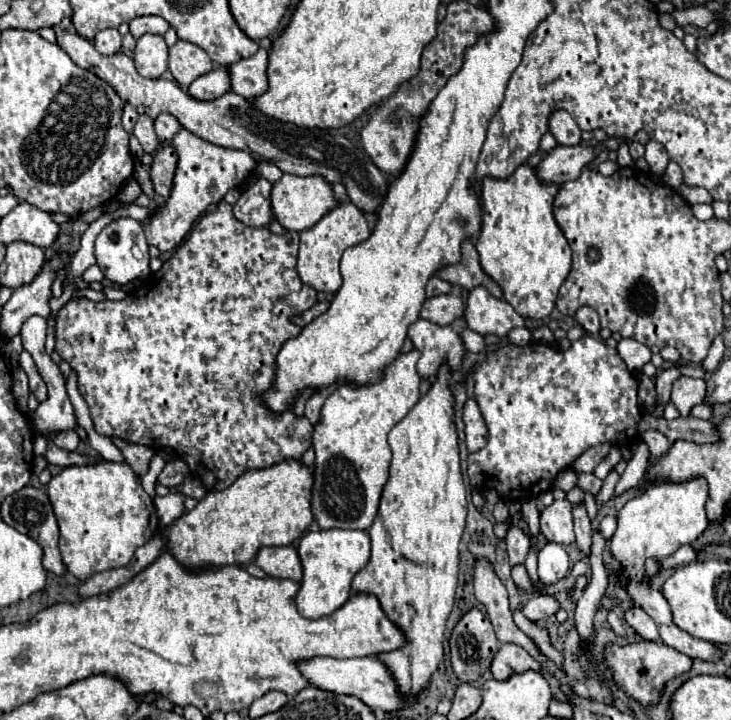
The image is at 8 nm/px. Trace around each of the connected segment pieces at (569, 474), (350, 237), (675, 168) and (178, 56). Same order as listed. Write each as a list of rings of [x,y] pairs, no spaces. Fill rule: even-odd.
[[[566,468],[566,470],[562,470],[562,472],[556,476],[556,480],[554,480],[554,488],[560,488],[560,490],[568,492],[570,488],[574,488],[576,478],[578,478],[578,474],[576,474],[572,468]]]
[[[352,202],[340,204],[334,210],[330,210],[316,226],[300,232],[300,252],[298,252],[298,274],[302,282],[310,284],[314,290],[320,292],[336,292],[342,284],[342,276],[338,270],[342,252],[350,246],[356,246],[358,242],[364,242],[370,236],[368,222],[360,208],[356,208]]]
[[[670,162],[668,168],[666,168],[666,172],[664,172],[664,176],[662,176],[662,180],[672,190],[678,190],[678,186],[682,184],[682,170],[680,170],[680,166],[676,162]]]
[[[178,40],[170,48],[170,72],[182,88],[188,88],[198,76],[210,70],[212,60],[200,46],[186,40]]]

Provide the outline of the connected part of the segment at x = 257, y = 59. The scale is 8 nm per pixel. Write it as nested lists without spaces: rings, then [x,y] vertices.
[[[260,48],[254,56],[228,66],[230,90],[246,100],[266,92],[266,58],[268,52]]]

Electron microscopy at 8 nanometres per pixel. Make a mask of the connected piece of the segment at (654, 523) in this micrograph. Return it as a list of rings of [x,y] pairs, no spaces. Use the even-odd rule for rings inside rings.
[[[702,476],[690,478],[686,482],[652,484],[642,494],[628,500],[618,512],[618,528],[610,540],[612,554],[618,566],[624,570],[624,576],[652,580],[644,570],[646,558],[664,558],[676,548],[692,544],[708,528],[706,500],[708,482]]]

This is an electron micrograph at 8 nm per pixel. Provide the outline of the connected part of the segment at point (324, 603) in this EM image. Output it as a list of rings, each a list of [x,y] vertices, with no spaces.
[[[332,528],[306,532],[298,544],[298,556],[302,562],[302,580],[296,606],[304,618],[316,620],[332,614],[350,598],[350,582],[370,558],[370,538],[362,530]]]

